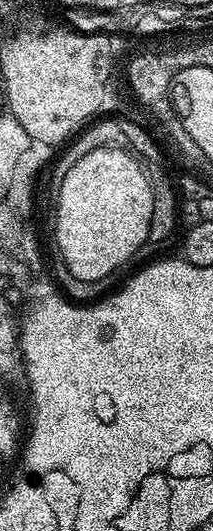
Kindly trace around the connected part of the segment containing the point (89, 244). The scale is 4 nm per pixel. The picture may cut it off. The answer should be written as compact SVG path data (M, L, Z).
M124 147L101 148L86 154L63 178L61 184L56 189L57 192L57 248L61 251L61 260L65 263L64 271L68 275L79 278L80 280L98 280L104 276L112 276L126 263L132 261L135 250L139 246L147 243L149 238L149 227L151 226L151 206L153 205L153 186L149 183L149 177L146 176L146 170L139 163L136 155L130 154Z

